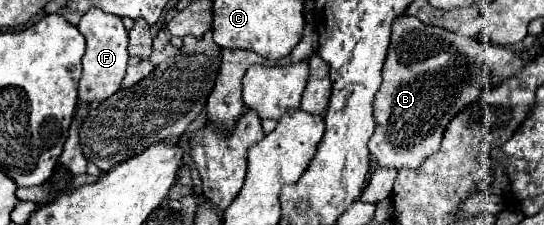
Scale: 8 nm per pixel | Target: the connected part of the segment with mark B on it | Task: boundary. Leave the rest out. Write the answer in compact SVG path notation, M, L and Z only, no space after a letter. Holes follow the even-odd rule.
M399 16L393 22L391 46L383 64L383 82L373 102L377 130L369 142L371 154L383 168L417 168L439 148L443 128L447 128L447 122L459 110L475 102L483 88L517 74L525 64L527 60L519 58L511 48L493 48L491 44L427 26L413 16ZM485 64L495 68L493 78L483 74Z

